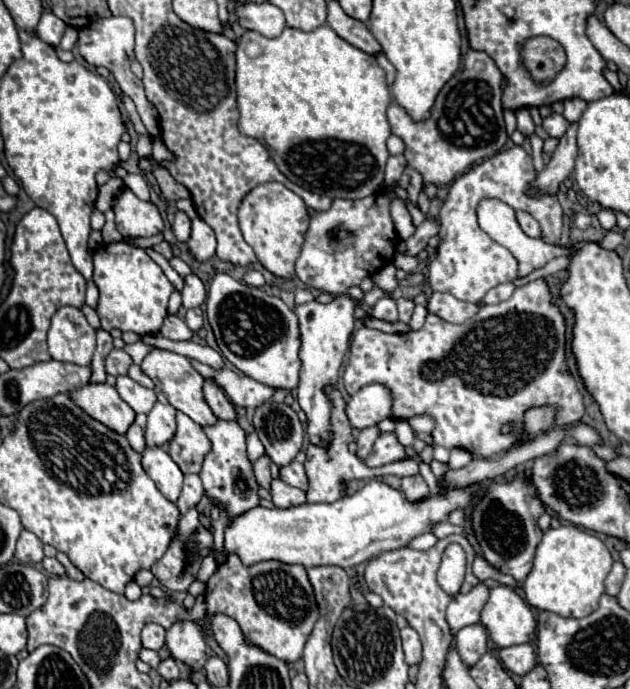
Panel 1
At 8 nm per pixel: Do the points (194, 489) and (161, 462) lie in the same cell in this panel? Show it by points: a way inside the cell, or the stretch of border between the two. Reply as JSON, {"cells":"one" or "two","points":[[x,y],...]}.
{"cells":"two","points":[[175,503],[179,499],[179,496],[181,495],[182,485],[184,482],[184,475]]}

